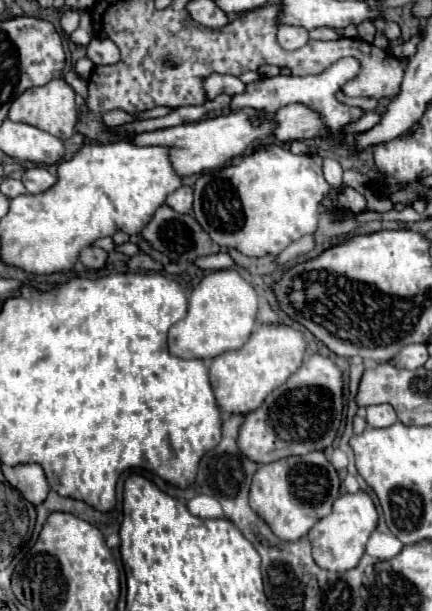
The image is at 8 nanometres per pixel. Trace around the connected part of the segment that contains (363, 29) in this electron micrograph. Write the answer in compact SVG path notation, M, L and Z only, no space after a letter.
M362 22L362 26L358 26L358 38L372 44L374 42L374 34L376 34L376 28L374 28L374 22Z

